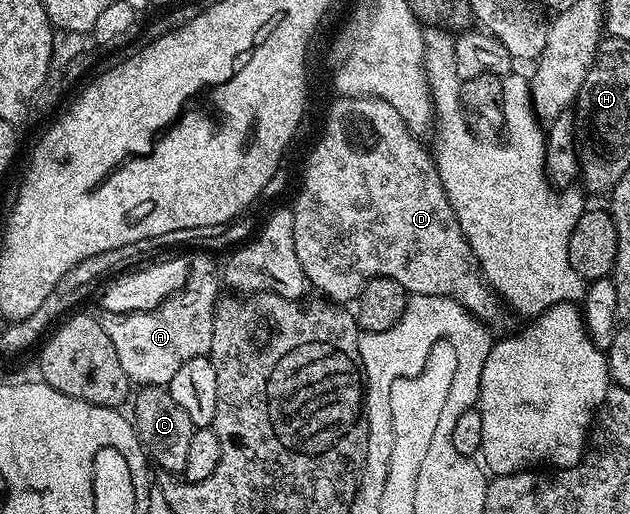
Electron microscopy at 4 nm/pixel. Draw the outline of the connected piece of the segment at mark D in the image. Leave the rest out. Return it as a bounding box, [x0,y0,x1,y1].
[293,96,501,324]

